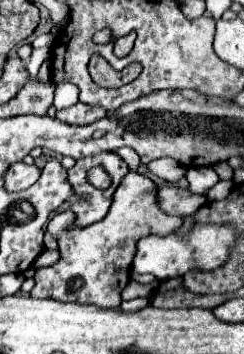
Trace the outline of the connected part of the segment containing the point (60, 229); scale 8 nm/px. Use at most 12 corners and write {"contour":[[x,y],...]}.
{"contour":[[128,172],[104,220],[48,232],[62,258],[36,270],[32,298],[116,310],[136,242],[172,234],[158,186]]}

